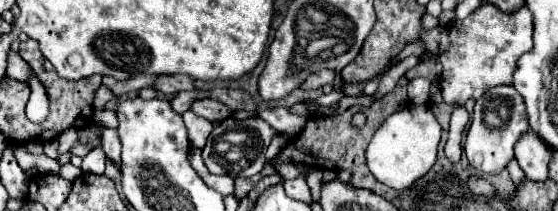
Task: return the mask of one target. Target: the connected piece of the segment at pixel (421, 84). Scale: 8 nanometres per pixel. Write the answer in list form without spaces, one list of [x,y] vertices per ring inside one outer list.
[[[415,77],[409,81],[409,97],[413,103],[427,103],[429,99],[429,81],[425,77]]]

